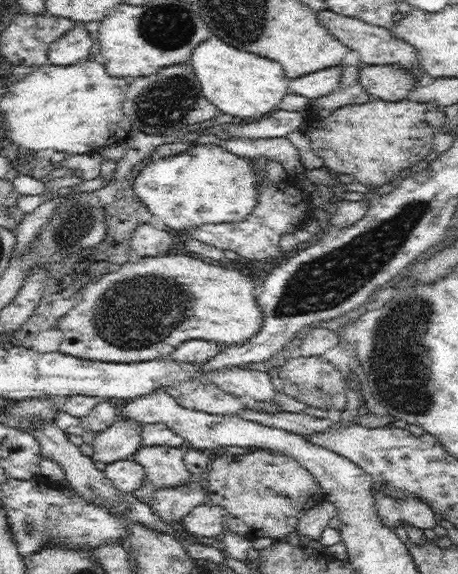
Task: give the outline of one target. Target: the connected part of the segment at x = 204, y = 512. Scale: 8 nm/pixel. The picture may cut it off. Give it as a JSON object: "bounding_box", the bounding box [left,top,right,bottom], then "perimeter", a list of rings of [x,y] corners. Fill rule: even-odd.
{"bounding_box":[183,503,228,537],"perimeter":[[[204,503],[196,506],[183,520],[184,533],[192,537],[217,537],[228,529],[225,526],[228,512],[222,506]]]}

